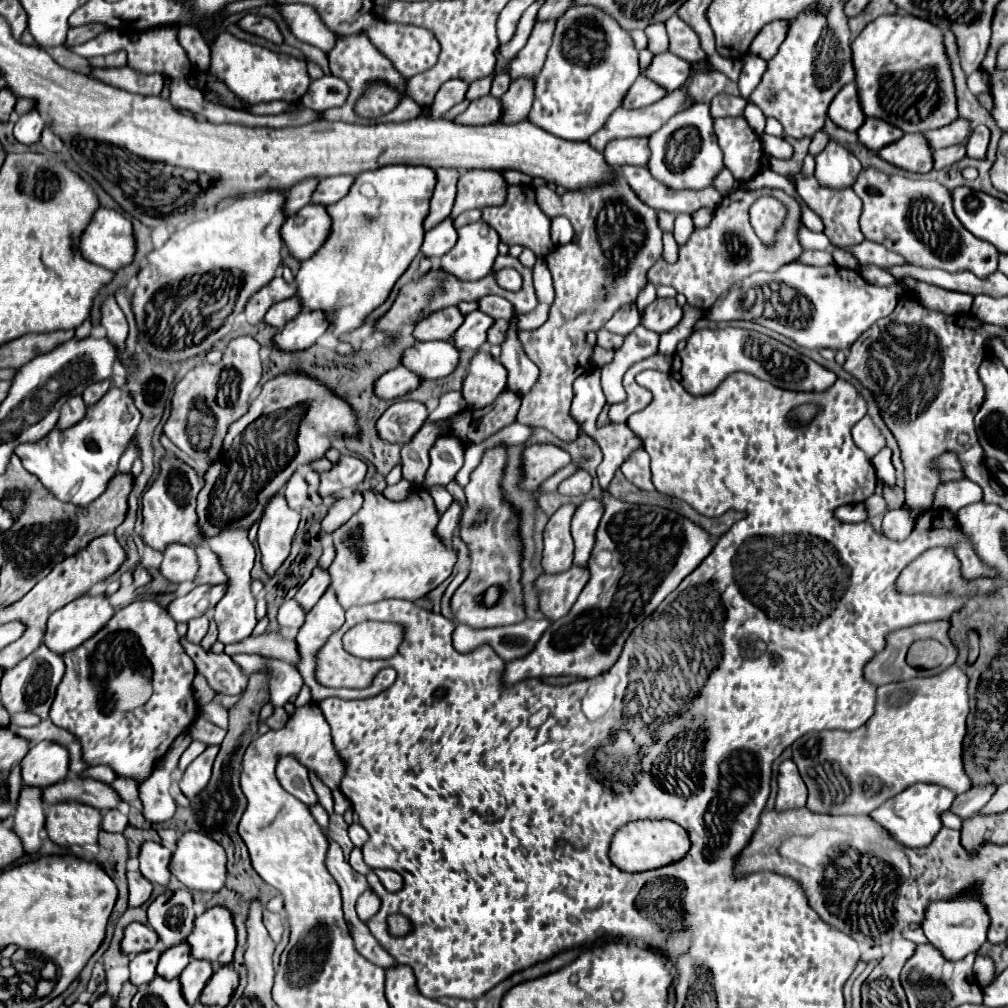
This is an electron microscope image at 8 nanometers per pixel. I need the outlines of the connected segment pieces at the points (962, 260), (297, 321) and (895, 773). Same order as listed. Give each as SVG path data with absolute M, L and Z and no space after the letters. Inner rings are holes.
M862 168L852 190L862 200L860 228L868 240L896 250L910 264L922 268L940 268L946 272L972 272L986 278L998 268L998 250L970 234L956 218L952 208L952 192L936 180L910 180L904 176L888 176L874 168Z
M302 310L292 322L288 322L274 338L274 344L288 352L288 350L304 350L312 346L326 330L330 322L322 310Z
M952 664L944 672L928 678L884 684L878 688L878 704L872 718L858 730L824 730L808 732L792 744L792 760L808 786L808 808L816 814L870 814L888 798L894 798L916 782L950 786L956 794L972 788L964 770L962 742L966 736L968 716L968 676Z

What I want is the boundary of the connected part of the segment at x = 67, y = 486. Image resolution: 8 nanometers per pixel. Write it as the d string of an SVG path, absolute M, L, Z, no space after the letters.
M110 388L108 394L86 412L86 418L68 430L52 430L48 438L36 444L24 444L16 448L16 456L22 466L32 472L56 498L62 502L72 502L76 506L88 506L96 500L108 478L118 472L118 460L128 446L128 438L136 434L140 424L140 412L136 410L128 392L120 388Z

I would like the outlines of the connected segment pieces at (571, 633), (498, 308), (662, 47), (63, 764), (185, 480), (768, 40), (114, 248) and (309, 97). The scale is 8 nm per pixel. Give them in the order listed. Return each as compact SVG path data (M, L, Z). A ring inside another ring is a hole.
M606 492L602 494L602 502L606 510L596 532L588 584L570 614L552 622L526 658L508 662L506 680L510 684L524 678L564 674L594 678L604 674L618 660L632 630L712 552L708 532L674 510L626 504ZM600 550L612 554L612 562L606 568L598 566L594 560Z
M484 296L482 300L478 300L478 304L480 304L480 310L492 314L492 318L512 320L514 314L516 314L514 306L506 298L502 298L502 296Z
M652 24L646 30L648 36L648 50L656 56L662 52L668 52L668 34L666 34L666 26L664 24Z
M40 742L30 748L20 762L22 780L28 786L44 788L60 782L68 774L68 750L54 742Z
M166 454L160 462L160 476L148 488L142 498L142 516L144 516L144 530L142 540L152 550L164 552L168 544L186 544L198 546L204 540L204 534L198 528L198 514L196 514L196 498L202 490L202 482L198 480L196 472L180 462L178 458Z
M774 20L774 22L766 24L760 30L760 34L754 38L754 42L750 46L750 52L764 58L764 60L772 58L778 52L780 44L784 42L784 38L788 34L788 28L790 28L790 20Z
M96 210L88 230L82 234L80 250L86 260L108 270L118 270L134 262L136 240L130 218L118 210Z
M328 74L310 84L308 94L302 98L302 104L310 110L324 112L324 110L342 106L346 102L348 94L350 94L348 84L342 78Z

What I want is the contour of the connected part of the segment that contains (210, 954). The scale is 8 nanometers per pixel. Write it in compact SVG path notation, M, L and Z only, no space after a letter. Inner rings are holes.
M226 906L208 908L196 918L192 934L186 938L194 958L210 960L212 964L230 964L236 948L236 926L232 912Z

